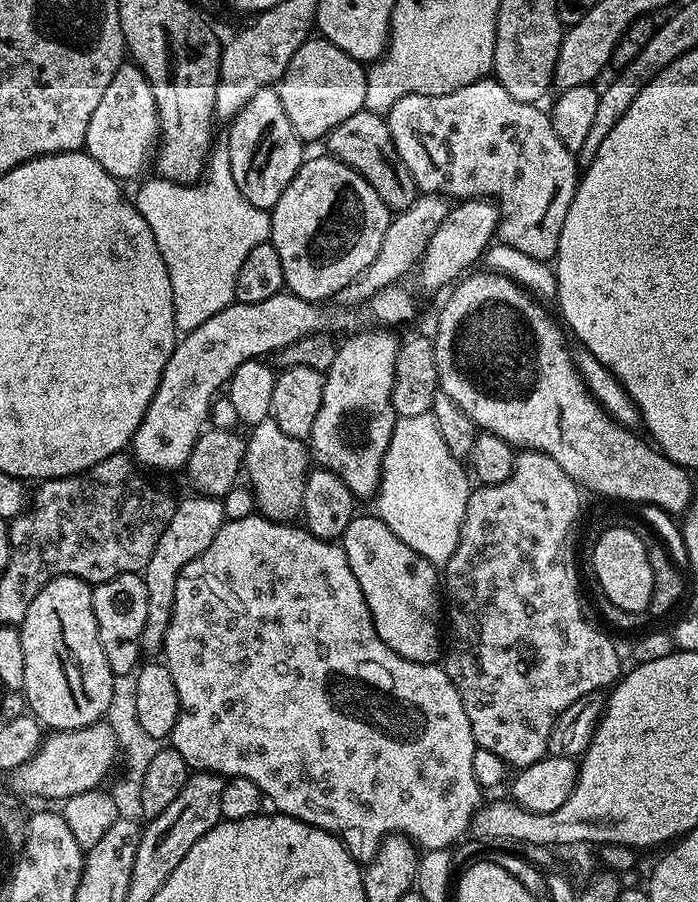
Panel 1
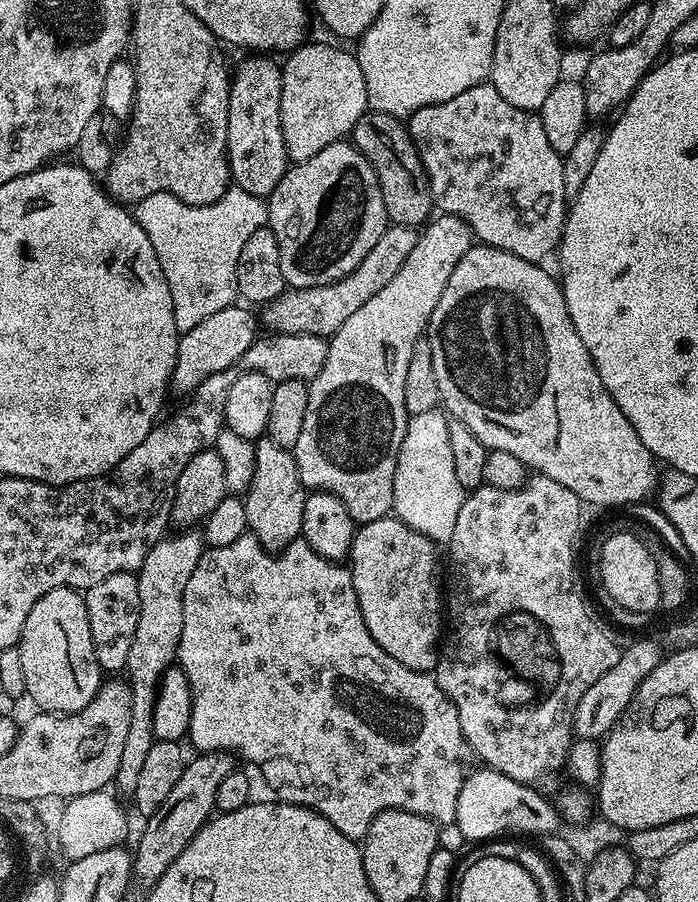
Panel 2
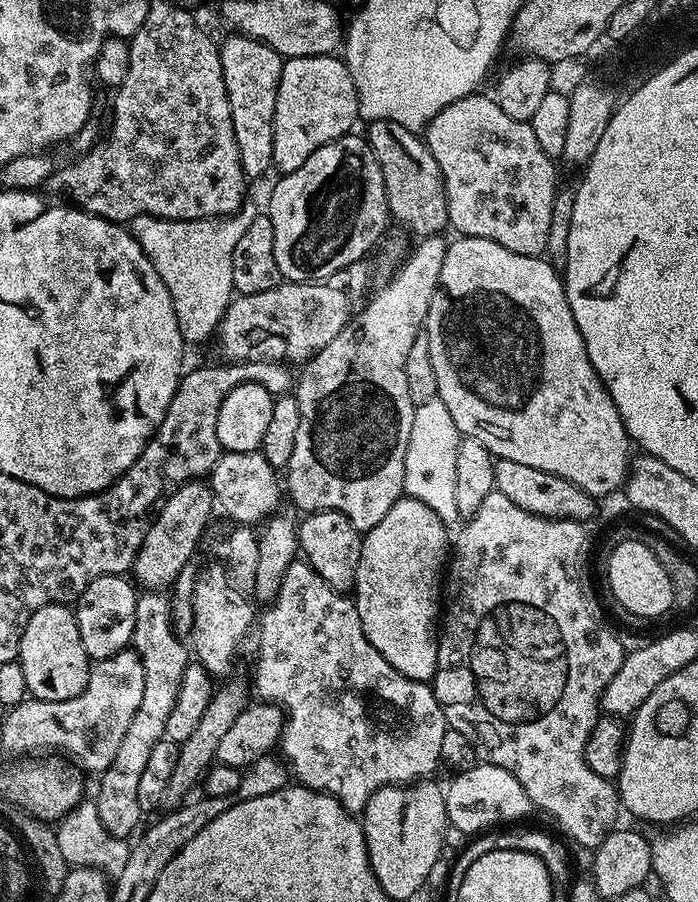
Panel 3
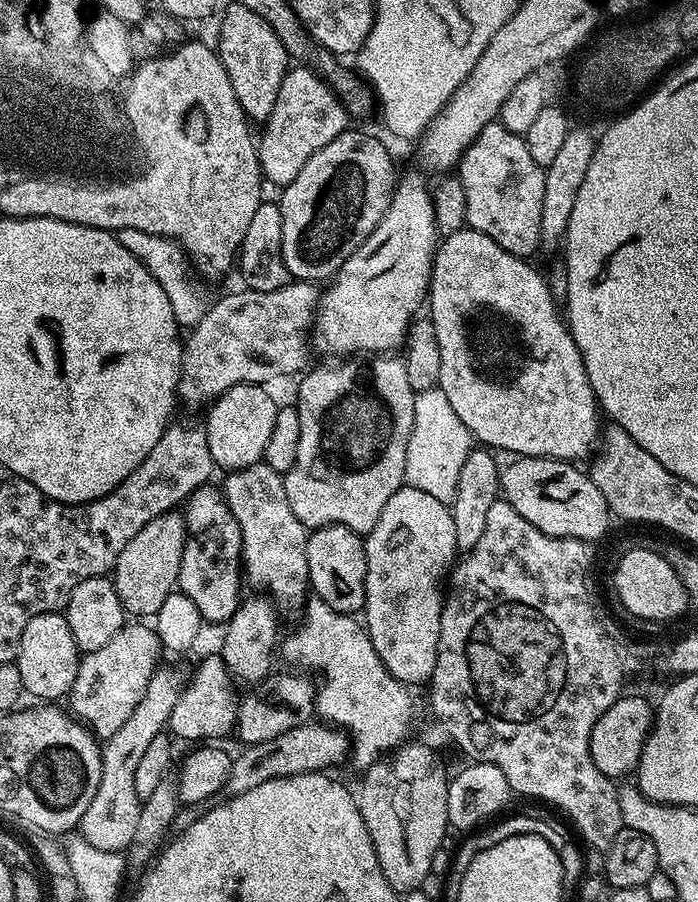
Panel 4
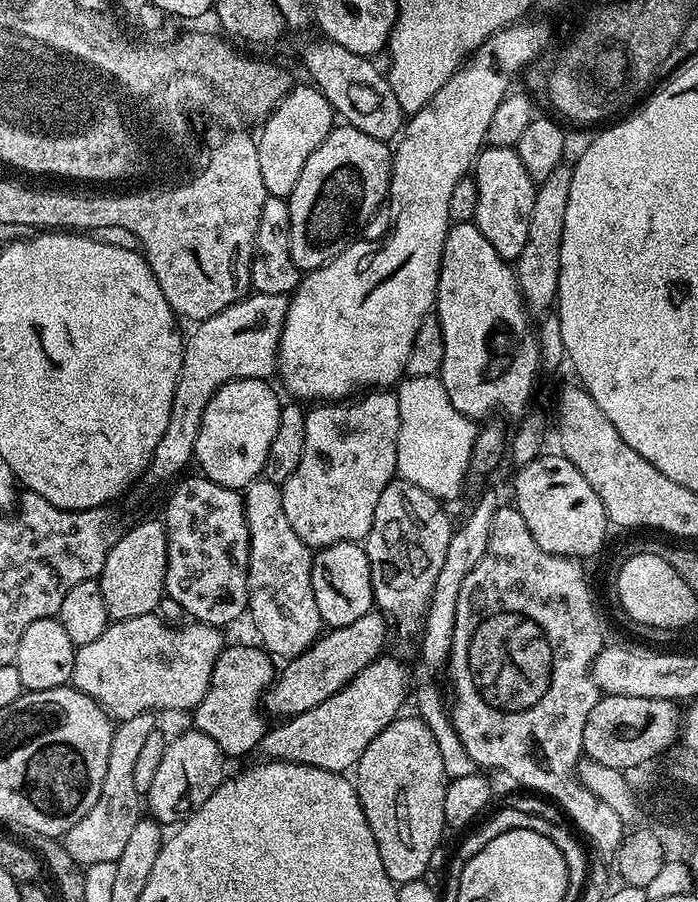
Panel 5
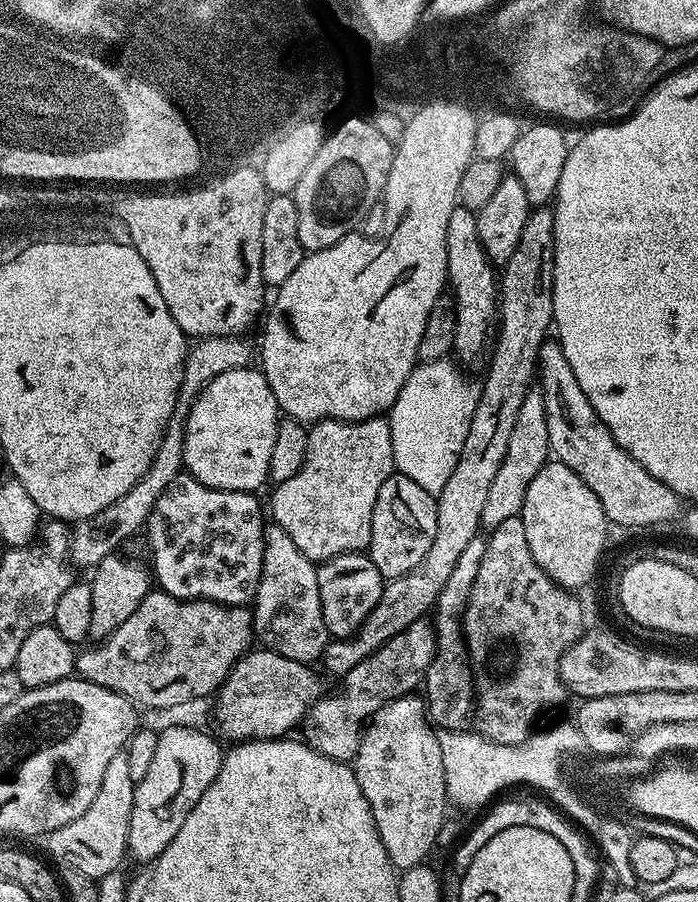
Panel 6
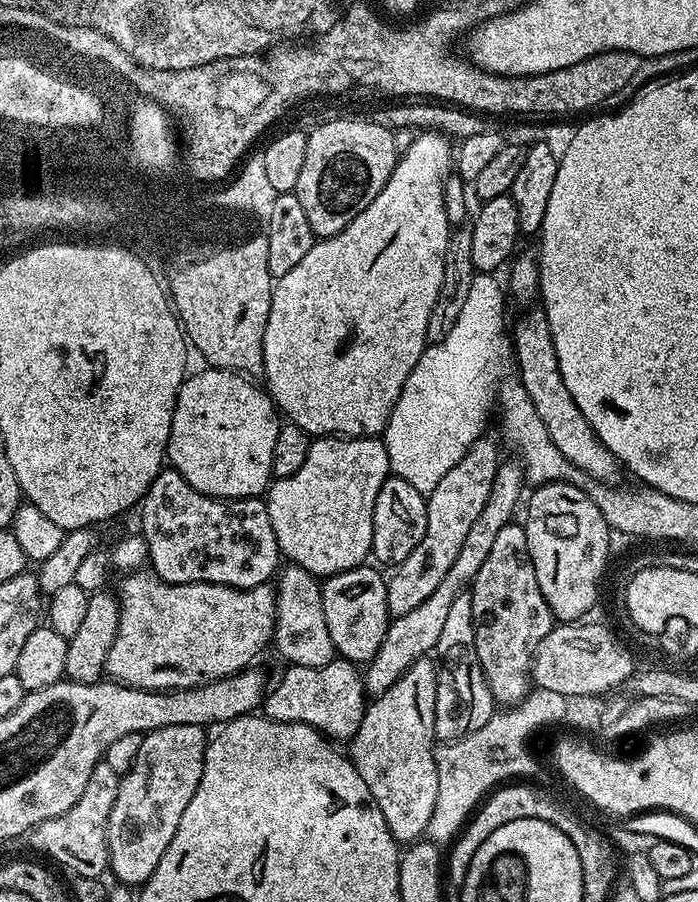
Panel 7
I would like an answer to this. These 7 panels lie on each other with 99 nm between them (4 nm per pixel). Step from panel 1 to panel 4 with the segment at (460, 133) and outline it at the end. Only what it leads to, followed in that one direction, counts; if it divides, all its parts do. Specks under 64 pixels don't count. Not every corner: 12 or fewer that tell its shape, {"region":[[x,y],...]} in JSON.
{"region":[[487,124],[460,155],[466,224],[502,250],[542,248],[545,165]]}

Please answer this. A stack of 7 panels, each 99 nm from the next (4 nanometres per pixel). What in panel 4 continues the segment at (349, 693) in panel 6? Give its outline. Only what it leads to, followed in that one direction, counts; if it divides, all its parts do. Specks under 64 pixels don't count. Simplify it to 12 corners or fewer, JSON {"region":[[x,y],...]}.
{"region":[[309,722],[233,757],[223,800],[271,778],[330,770],[347,731]]}

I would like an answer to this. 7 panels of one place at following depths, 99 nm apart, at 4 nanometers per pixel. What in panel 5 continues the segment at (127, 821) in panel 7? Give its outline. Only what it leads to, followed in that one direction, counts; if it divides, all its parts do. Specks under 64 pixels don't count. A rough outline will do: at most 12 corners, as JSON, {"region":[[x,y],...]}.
{"region":[[173,735],[146,794],[161,826],[190,819],[224,783],[226,757]]}

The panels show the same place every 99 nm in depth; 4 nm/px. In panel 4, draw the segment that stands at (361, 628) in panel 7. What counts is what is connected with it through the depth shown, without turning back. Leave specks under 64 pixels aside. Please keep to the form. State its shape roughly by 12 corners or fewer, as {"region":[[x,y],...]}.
{"region":[[341,524],[306,542],[308,583],[330,610],[366,598],[365,537]]}

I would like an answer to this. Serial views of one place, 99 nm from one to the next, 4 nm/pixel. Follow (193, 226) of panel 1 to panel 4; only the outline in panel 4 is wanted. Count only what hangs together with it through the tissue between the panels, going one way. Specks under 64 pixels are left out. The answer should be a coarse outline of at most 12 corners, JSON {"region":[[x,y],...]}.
{"region":[[146,230],[115,235],[166,290],[181,329],[209,301],[179,243]]}

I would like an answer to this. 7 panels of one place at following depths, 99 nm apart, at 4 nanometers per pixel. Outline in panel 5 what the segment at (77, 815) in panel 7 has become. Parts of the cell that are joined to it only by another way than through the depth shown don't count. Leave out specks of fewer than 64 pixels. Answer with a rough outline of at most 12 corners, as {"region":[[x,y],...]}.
{"region":[[143,712],[113,727],[95,806],[62,840],[77,864],[115,863],[142,817],[135,761],[157,731]]}

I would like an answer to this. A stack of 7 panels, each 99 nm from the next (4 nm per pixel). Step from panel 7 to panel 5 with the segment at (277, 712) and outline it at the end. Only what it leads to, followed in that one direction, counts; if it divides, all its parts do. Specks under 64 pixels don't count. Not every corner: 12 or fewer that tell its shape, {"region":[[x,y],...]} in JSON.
{"region":[[229,643],[195,731],[225,757],[255,753],[274,679],[263,647]]}

